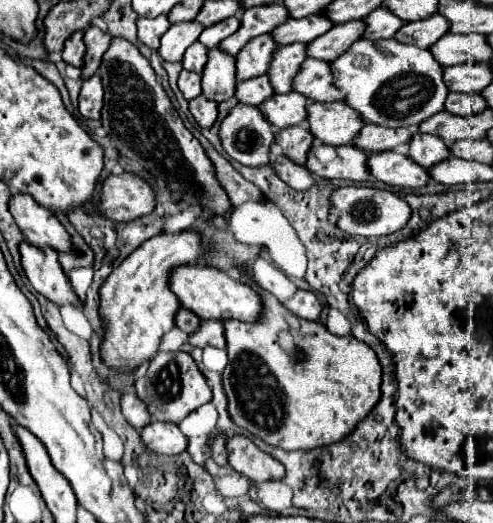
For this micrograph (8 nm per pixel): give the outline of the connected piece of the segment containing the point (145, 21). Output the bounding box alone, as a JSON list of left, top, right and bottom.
[137,16,169,50]

